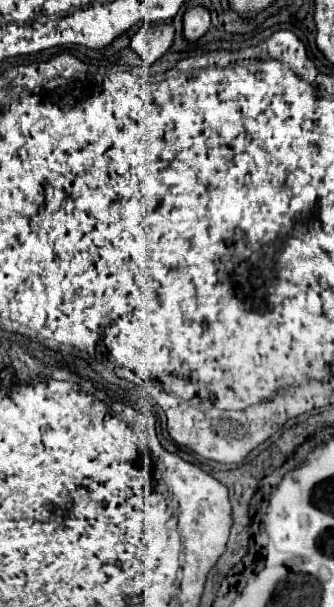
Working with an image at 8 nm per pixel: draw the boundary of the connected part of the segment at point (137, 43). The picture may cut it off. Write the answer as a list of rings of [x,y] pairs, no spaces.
[[[159,23],[147,29],[141,29],[131,39],[131,49],[143,59],[143,67],[151,67],[161,55],[165,55],[173,43],[175,29],[173,25]]]

